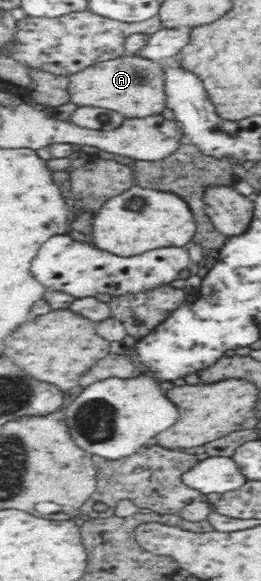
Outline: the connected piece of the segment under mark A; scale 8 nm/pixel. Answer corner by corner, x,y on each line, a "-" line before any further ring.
135,56
121,57
96,63
70,75
70,101
119,112
125,118
146,118
161,115
166,108
165,78
161,63

